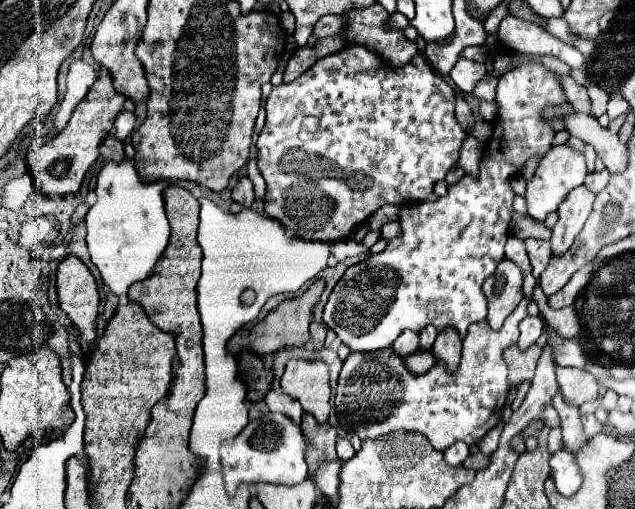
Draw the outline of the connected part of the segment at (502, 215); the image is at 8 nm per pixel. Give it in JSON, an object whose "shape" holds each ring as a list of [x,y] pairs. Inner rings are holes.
{"shape":[[[520,55],[520,65],[498,79],[496,101],[500,103],[498,125],[502,129],[502,151],[490,149],[490,157],[480,165],[480,177],[462,177],[458,183],[448,187],[446,197],[436,201],[404,205],[400,211],[402,235],[388,241],[386,251],[370,255],[368,259],[348,267],[342,279],[336,283],[324,307],[324,325],[332,329],[352,351],[386,349],[404,329],[422,331],[430,323],[440,331],[452,325],[460,331],[460,335],[464,335],[468,325],[486,319],[486,297],[482,293],[482,283],[494,273],[498,261],[504,259],[504,245],[510,233],[508,223],[514,191],[510,189],[508,179],[516,175],[532,155],[542,155],[552,147],[554,131],[542,119],[542,111],[550,105],[560,105],[566,101],[556,75],[540,63],[528,59],[530,55]]]}

